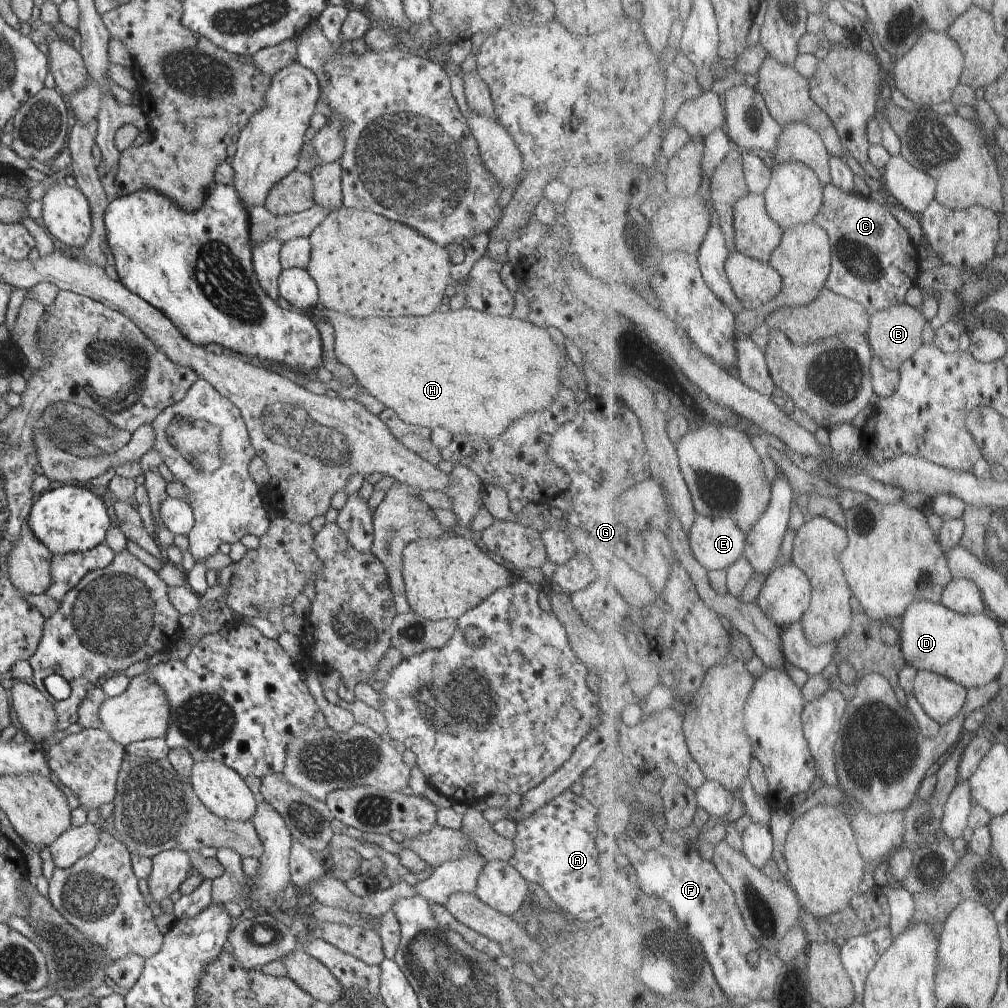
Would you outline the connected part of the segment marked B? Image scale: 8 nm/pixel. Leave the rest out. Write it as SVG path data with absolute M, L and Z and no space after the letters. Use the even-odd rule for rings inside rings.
M907 302L880 311L873 315L872 322L872 328L868 333L871 336L876 354L888 368L896 370L901 369L904 363L912 359L916 352L926 344L924 332L926 332L926 327L931 320L926 318L922 308Z

